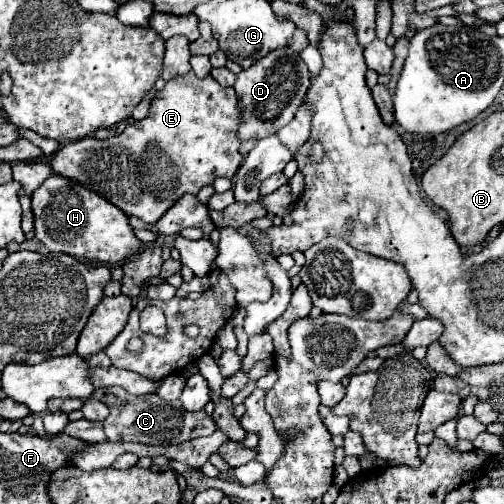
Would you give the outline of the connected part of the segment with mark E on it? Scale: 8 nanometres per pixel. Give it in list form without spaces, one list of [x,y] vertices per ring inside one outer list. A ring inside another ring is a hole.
[[[187,72],[185,76],[169,80],[165,88],[157,92],[149,114],[143,120],[133,122],[119,136],[107,140],[81,138],[77,140],[77,144],[65,144],[55,152],[51,168],[55,174],[73,178],[91,188],[93,192],[121,208],[127,216],[137,216],[147,224],[155,224],[183,194],[197,194],[203,186],[213,184],[217,176],[235,176],[241,164],[239,140],[235,136],[237,122],[239,108],[235,90],[223,88],[211,76],[197,78],[193,72]]]

